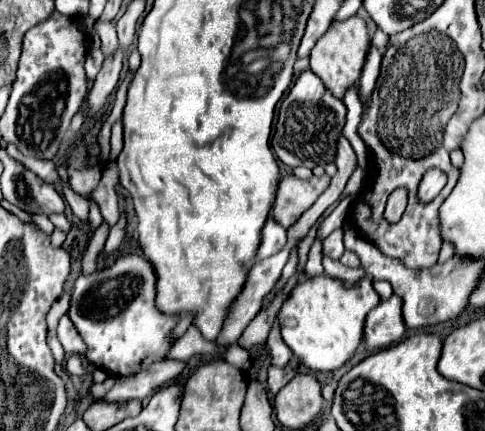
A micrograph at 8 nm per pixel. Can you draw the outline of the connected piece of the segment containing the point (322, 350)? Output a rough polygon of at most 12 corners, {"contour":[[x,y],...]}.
{"contour":[[326,275],[280,309],[284,343],[310,371],[344,367],[380,303],[372,279]]}

